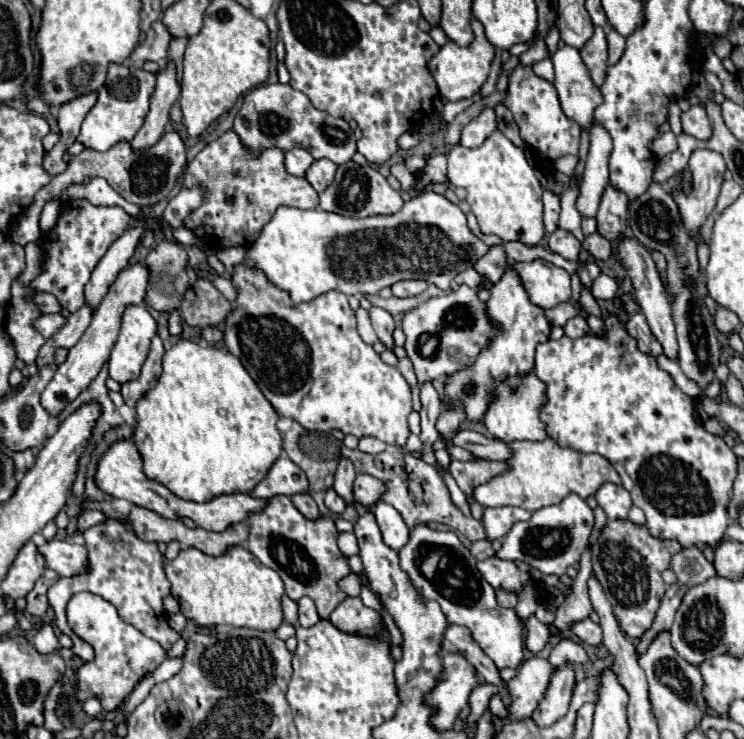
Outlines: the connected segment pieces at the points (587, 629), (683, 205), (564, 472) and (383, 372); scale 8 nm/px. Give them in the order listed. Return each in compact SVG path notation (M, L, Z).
M590 619L574 621L570 629L584 643L590 643L590 645L600 645L602 643L602 629L600 629L600 625L592 623Z
M696 149L690 157L688 167L694 173L694 189L690 193L674 191L674 199L680 207L680 215L684 225L692 231L698 241L696 229L714 213L716 199L720 195L720 187L726 173L724 157L710 149Z
M550 437L544 441L512 441L508 447L512 451L510 459L506 461L508 471L492 477L472 491L472 499L482 507L516 505L528 511L538 511L546 505L560 503L568 493L578 493L582 499L586 499L606 481L620 483L620 477L608 459L596 453L580 453L570 447L560 447Z
M240 263L240 265L234 267L234 271L232 271L232 283L236 287L238 299L236 299L236 307L234 307L232 315L228 315L228 319L224 321L224 325L226 325L226 329L224 329L224 345L226 345L226 349L232 355L236 355L240 359L240 363L244 365L244 369L256 381L256 385L260 387L260 391L264 393L264 397L272 403L272 407L276 409L278 415L290 417L290 419L298 421L308 431L332 431L332 429L340 429L342 433L352 433L354 437L368 437L368 435L372 435L372 437L378 437L380 441L384 441L388 445L400 445L400 447L406 445L406 439L410 435L408 415L412 411L412 389L410 389L410 385L406 383L406 379L400 375L400 371L396 367L386 365L380 359L380 355L374 351L374 347L362 341L362 337L358 335L358 329L356 329L356 313L354 313L354 309L348 303L348 295L344 295L340 291L328 291L324 295L318 295L312 301L292 303L292 299L290 299L290 295L286 291L280 291L274 283L268 283L268 279L264 279L264 275L260 275L260 271L252 271L252 267L248 267L248 263Z

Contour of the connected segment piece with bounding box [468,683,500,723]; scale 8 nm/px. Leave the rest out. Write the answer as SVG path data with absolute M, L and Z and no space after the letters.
M482 683L478 687L472 689L470 693L470 717L468 717L468 723L474 723L482 717L482 713L488 709L488 701L492 695L496 695L500 691L500 687L492 685L492 683Z

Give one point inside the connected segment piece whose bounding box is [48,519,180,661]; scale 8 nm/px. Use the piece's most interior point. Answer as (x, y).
(128, 572)

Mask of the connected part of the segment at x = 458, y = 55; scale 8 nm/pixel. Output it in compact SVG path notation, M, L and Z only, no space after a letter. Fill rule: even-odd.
M472 19L472 31L474 31L474 41L470 43L470 47L458 47L456 43L448 41L430 61L428 61L428 69L438 85L440 95L446 101L460 101L460 99L468 99L472 97L484 83L490 71L490 63L494 59L494 47L488 43L486 35L484 35L484 27L480 21Z

